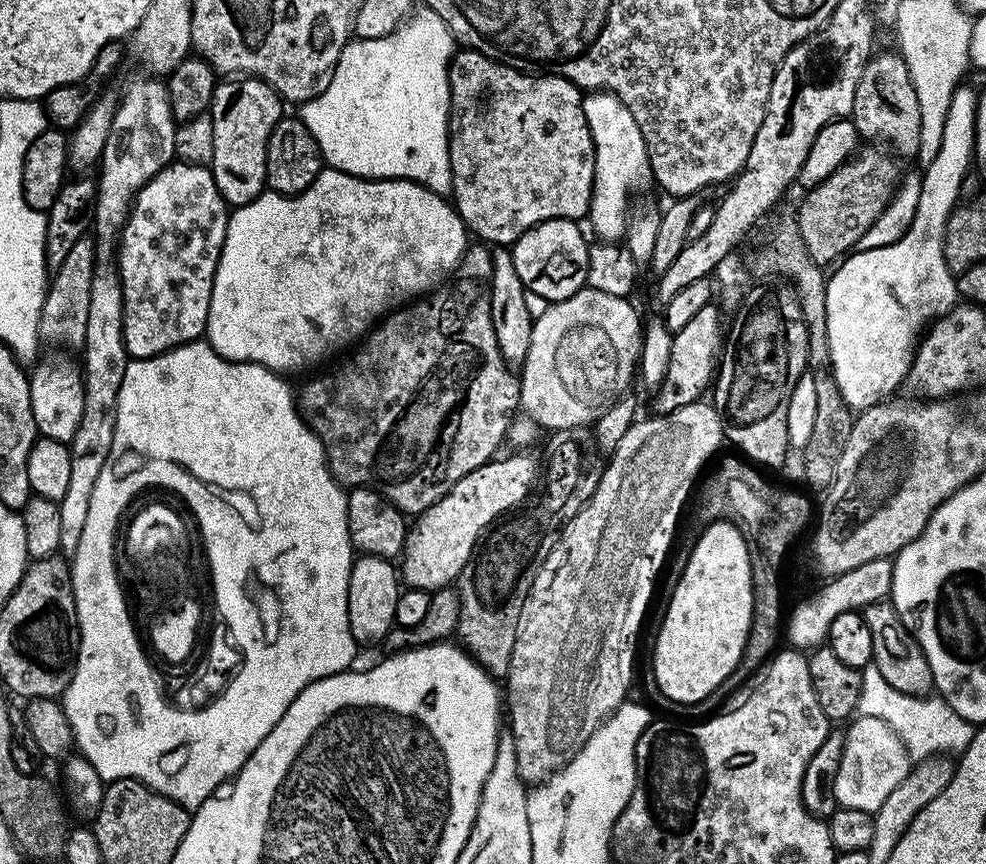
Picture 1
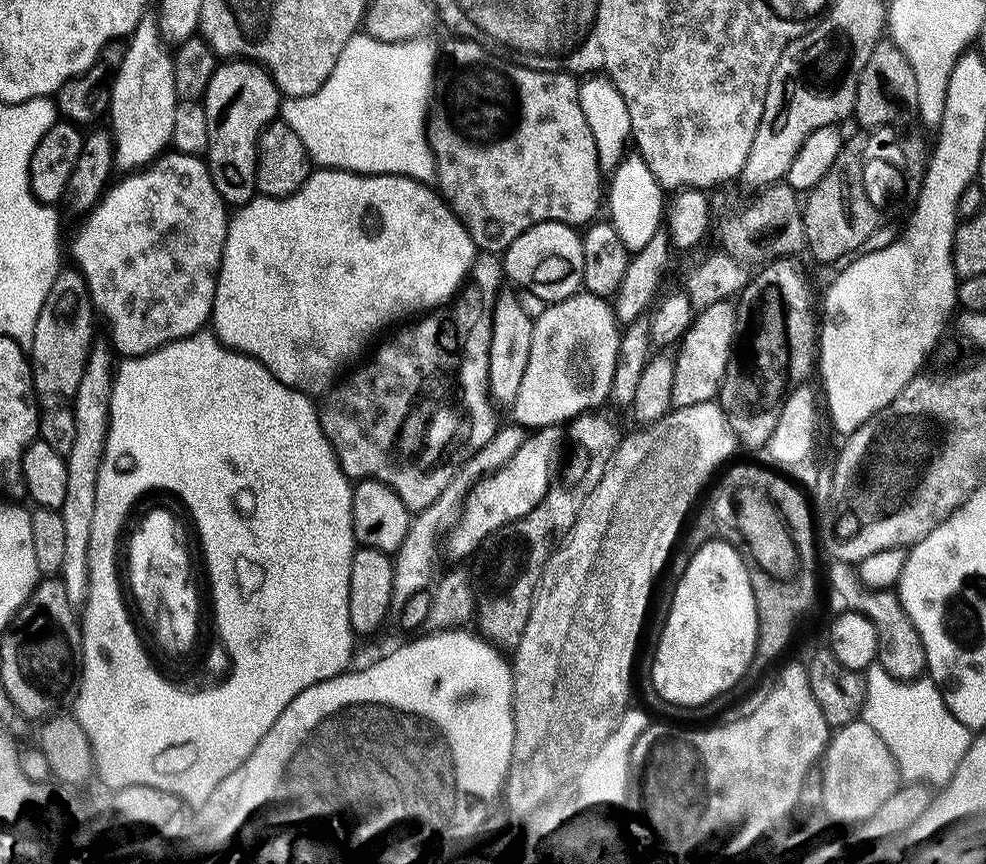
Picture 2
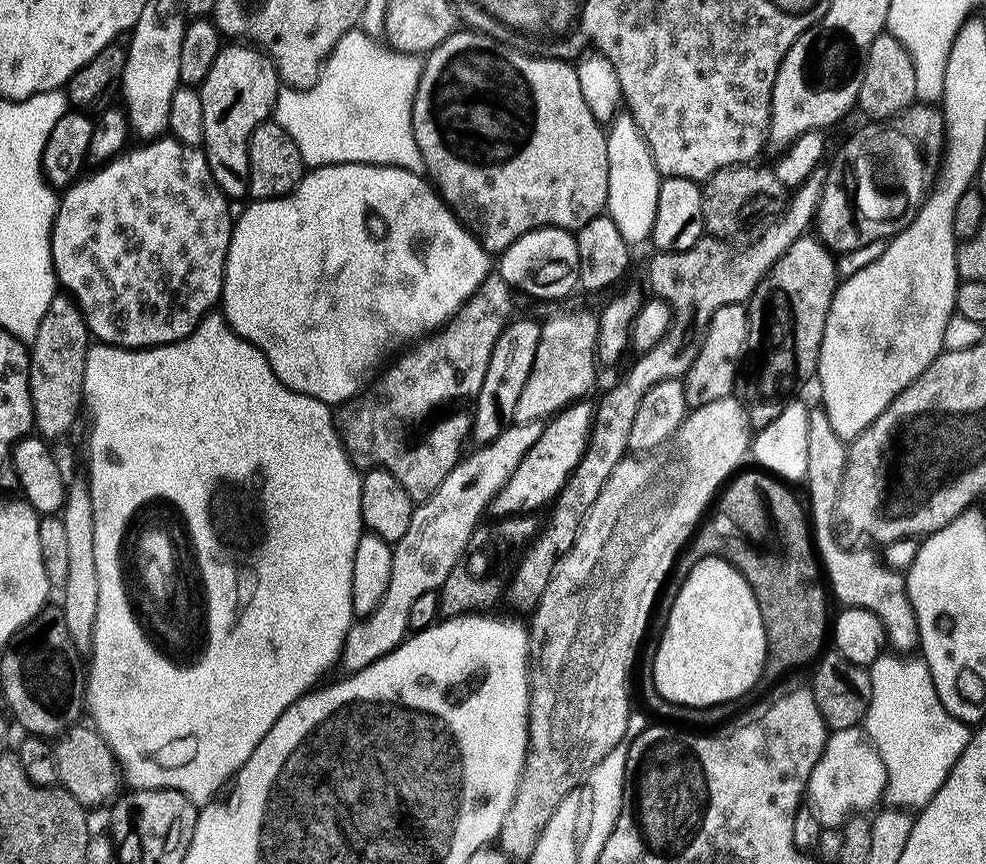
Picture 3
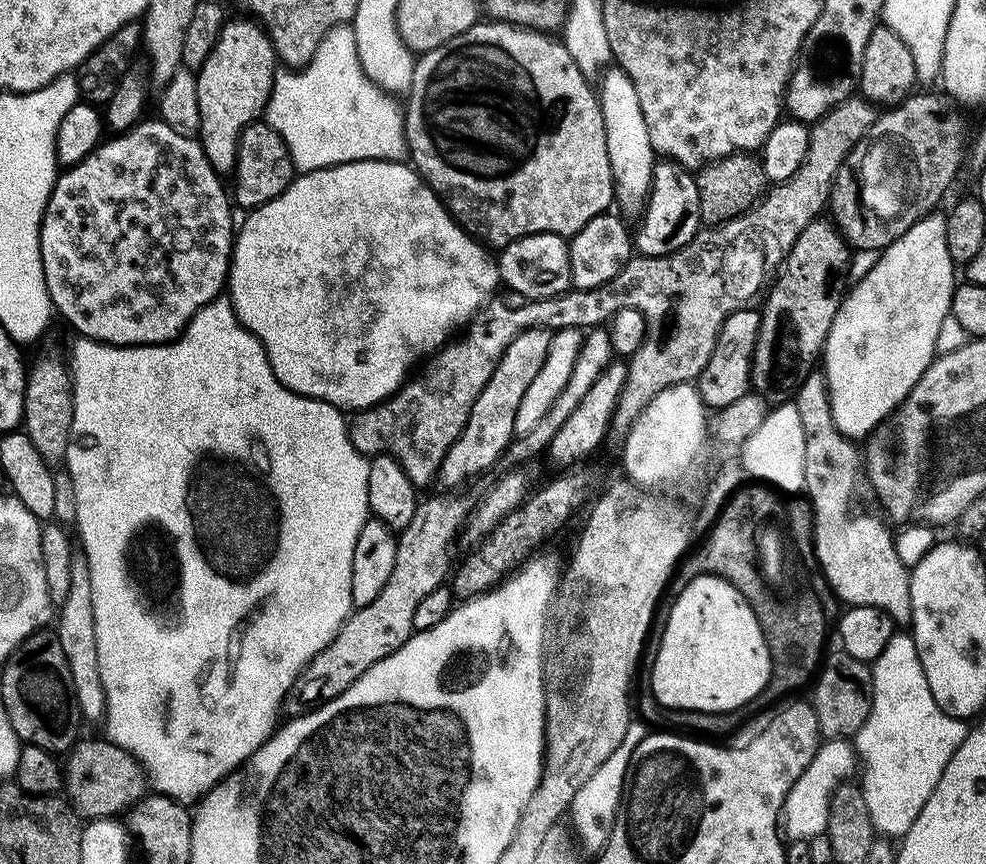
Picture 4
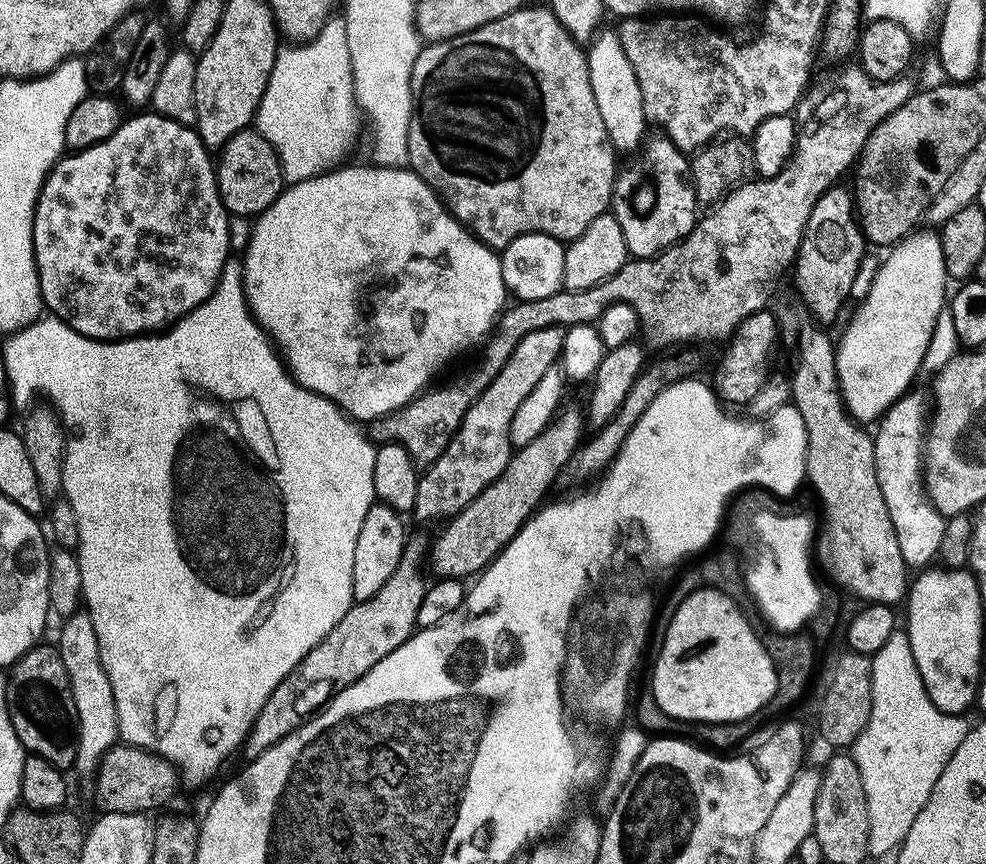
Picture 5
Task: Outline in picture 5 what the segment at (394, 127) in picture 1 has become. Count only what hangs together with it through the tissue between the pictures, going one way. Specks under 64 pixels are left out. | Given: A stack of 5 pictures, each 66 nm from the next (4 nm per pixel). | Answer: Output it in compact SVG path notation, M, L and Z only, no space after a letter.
M329 18L314 39L288 47L292 48L281 47L276 53L274 70L256 111L254 127L264 135L266 142L270 142L270 146L274 146L285 181L297 184L311 176L323 176L343 161L340 159L351 150L356 140L356 127L360 120L362 124L362 113L356 103L356 92L352 89L350 42L346 38L343 19Z

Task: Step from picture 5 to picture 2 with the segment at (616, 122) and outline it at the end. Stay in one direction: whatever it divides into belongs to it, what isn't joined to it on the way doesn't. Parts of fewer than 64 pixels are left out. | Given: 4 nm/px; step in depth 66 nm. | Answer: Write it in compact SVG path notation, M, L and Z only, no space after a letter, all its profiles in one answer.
M637 153L625 155L611 171L606 188L606 208L610 210L609 221L618 230L618 236L630 254L642 250L656 232L661 231L666 214L665 189L654 178L645 160Z

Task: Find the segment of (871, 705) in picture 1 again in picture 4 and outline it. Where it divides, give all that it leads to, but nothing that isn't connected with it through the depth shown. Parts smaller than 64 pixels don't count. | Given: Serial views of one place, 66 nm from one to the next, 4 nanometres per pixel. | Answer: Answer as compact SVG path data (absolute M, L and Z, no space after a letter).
M894 634L890 642L886 642L886 650L882 650L882 654L871 661L870 667L872 709L870 718L866 718L862 730L854 737L854 747L862 772L864 768L862 791L875 831L884 838L900 838L910 830L922 806L926 806L926 798L934 794L938 778L942 778L950 758L956 753L958 746L962 746L970 728L957 716L943 712L938 702L934 702L934 694L930 694L930 686L926 682L926 674L922 670L922 662L918 658L918 650L911 635Z

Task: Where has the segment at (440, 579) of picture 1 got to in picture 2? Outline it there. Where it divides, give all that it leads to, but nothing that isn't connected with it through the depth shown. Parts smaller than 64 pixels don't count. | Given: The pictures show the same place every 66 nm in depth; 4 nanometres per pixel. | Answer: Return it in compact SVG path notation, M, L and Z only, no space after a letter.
M563 427L535 429L524 439L522 446L518 446L518 454L514 454L510 462L479 480L464 499L460 519L446 536L447 555L449 552L452 556L468 556L491 532L499 533L505 524L513 524L526 514L535 513L553 483L552 463L563 444L566 444Z

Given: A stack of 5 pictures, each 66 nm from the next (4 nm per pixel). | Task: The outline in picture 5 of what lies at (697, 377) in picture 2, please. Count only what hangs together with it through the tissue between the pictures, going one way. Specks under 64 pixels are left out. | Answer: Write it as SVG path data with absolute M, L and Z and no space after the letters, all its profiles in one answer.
M765 310L746 317L735 335L727 341L728 349L716 368L716 384L714 383L714 391L725 405L751 405L754 394L762 390L773 371L772 351L775 350L776 338L778 339L778 320L773 313L771 316L770 312Z

